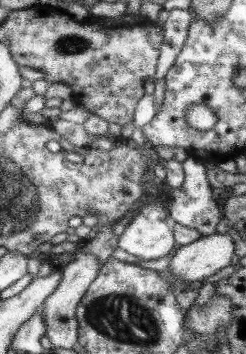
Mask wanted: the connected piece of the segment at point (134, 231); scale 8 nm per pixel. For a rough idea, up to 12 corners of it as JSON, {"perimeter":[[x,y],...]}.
{"perimeter":[[166,206],[140,207],[117,246],[143,261],[169,255]]}

